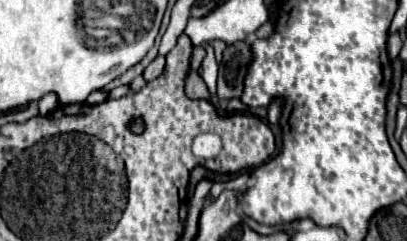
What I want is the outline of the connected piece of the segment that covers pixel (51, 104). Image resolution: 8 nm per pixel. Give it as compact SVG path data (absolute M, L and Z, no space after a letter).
M49 93L38 101L40 115L48 115L58 107L59 101L55 93Z

